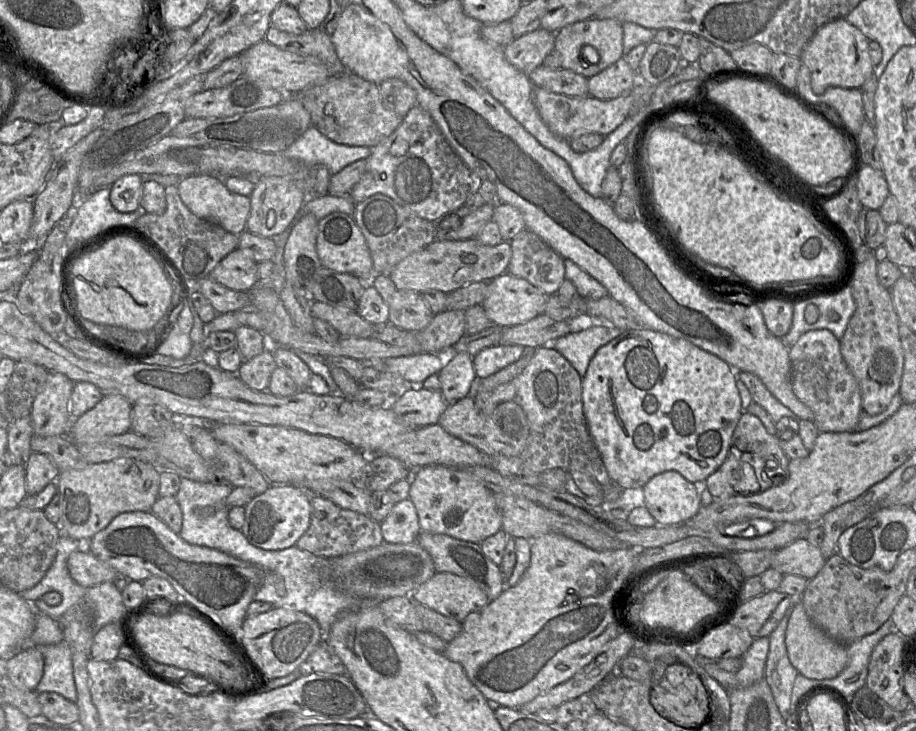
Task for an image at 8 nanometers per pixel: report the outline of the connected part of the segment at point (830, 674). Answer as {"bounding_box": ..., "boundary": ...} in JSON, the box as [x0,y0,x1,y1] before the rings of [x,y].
{"bounding_box":[785,597,848,679],"boundary":[[[801,597],[790,610],[785,645],[791,664],[799,674],[809,679],[832,679],[839,675],[848,663],[847,646],[838,645],[810,620],[801,603]]]}

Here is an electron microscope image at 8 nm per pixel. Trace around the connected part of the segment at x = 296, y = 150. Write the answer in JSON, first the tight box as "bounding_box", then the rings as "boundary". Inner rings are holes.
{"bounding_box":[283,126,371,176],"boundary":[[[310,126],[283,152],[286,157],[310,167],[324,165],[331,176],[358,160],[367,159],[371,153],[369,147],[335,143],[314,126]]]}

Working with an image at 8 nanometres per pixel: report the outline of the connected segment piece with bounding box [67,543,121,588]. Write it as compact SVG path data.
M86 543L81 546L81 549L69 555L67 568L72 579L85 588L103 582L117 582L121 577L114 568L90 553L86 549Z

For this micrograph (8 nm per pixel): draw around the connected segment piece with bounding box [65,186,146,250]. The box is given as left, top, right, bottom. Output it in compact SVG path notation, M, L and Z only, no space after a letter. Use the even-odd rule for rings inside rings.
M109 186L90 195L79 196L75 204L75 218L65 236L66 250L94 234L122 224L134 224L146 213L141 206L134 212L118 212L110 202L110 191Z

